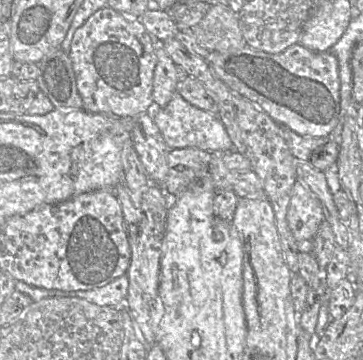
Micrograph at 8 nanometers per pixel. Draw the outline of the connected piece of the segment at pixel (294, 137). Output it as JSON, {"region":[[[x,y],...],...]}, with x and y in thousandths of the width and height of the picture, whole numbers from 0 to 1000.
{"region":[[[782,350],[771,356],[796,417],[815,442],[848,447],[887,478],[926,456],[934,400],[901,394],[901,383],[832,378]]]}

